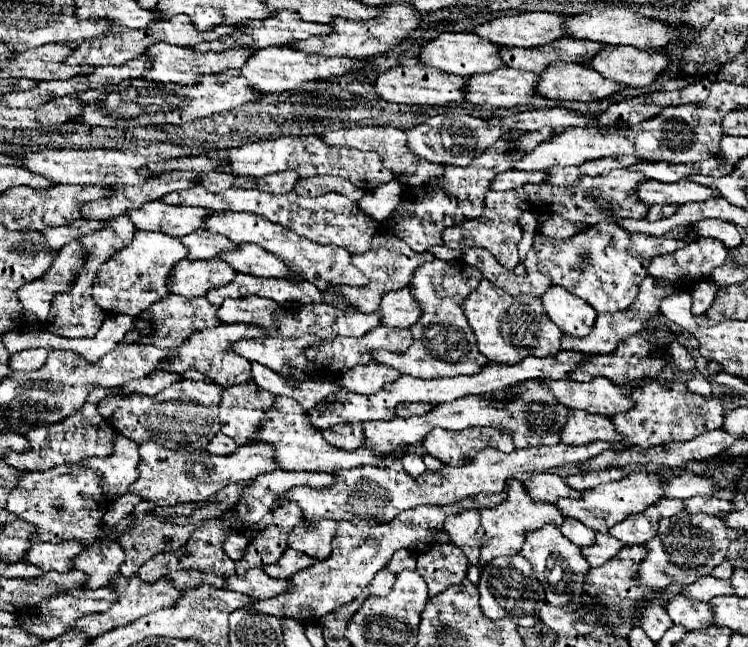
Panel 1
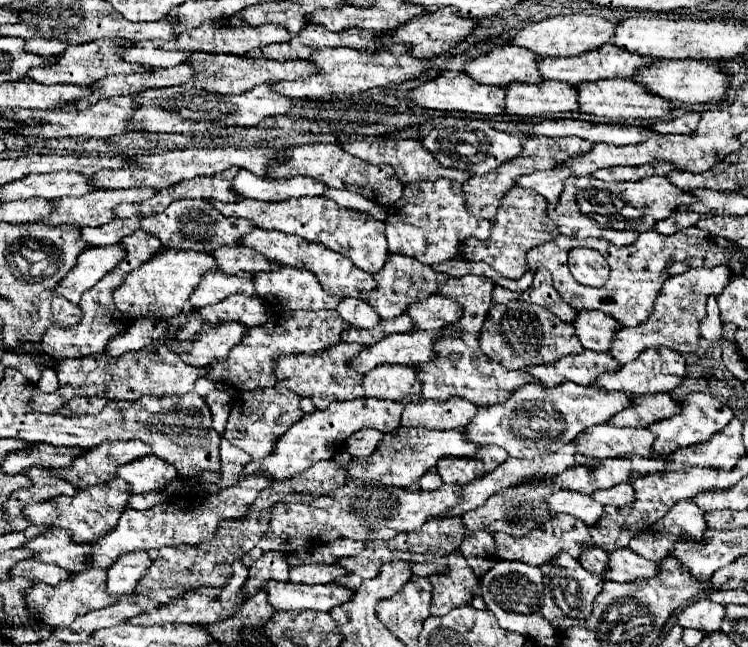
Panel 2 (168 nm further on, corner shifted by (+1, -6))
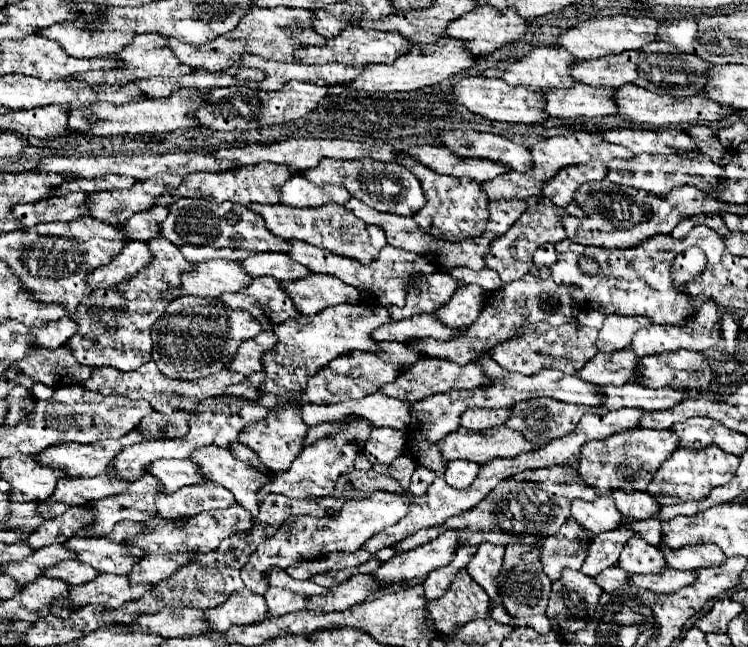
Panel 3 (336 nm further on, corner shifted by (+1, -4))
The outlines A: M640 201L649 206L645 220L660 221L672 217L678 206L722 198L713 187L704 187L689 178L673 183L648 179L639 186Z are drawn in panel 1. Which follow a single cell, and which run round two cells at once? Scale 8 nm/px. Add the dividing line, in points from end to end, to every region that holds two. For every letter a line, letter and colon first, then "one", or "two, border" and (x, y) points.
A: two, border (649, 206), (655, 203), (675, 204), (677, 206)

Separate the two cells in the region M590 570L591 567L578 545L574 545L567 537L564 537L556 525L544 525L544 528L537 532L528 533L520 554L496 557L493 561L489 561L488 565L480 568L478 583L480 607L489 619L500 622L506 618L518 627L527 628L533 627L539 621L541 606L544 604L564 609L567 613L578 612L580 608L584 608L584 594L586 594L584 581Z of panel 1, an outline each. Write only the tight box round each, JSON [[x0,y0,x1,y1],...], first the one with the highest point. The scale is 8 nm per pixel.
[[520,525,591,613],[478,554,546,627]]

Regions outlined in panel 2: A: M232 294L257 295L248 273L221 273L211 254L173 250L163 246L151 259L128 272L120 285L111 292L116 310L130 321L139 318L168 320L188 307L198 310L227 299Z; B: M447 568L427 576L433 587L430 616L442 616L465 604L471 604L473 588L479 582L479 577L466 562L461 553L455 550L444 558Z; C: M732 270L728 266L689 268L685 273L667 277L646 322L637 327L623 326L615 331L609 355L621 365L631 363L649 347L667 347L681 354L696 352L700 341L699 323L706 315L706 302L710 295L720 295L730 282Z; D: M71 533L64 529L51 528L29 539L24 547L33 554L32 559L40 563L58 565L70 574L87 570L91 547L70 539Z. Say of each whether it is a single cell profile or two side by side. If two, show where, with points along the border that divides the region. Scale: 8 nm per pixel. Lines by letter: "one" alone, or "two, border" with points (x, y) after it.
A: two, border (216, 270), (207, 270), (200, 277), (199, 283), (187, 299), (186, 303), (188, 306)
B: one
C: one
D: one

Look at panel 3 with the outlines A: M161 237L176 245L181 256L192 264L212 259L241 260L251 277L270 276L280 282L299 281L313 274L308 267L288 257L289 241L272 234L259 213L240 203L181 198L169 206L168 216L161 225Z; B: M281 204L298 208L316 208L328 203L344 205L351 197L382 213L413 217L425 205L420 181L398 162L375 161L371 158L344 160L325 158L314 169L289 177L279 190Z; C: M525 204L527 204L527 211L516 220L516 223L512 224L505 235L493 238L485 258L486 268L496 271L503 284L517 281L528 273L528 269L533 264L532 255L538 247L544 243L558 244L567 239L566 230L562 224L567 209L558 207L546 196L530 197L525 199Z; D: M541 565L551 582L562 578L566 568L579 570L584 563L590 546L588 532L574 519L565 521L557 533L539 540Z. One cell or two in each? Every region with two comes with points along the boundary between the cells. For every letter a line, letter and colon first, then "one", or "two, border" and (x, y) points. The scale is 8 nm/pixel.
A: two, border (286, 254), (276, 251), (256, 252), (241, 260)
B: two, border (301, 175), (317, 185), (339, 184), (351, 196)
C: one
D: one

